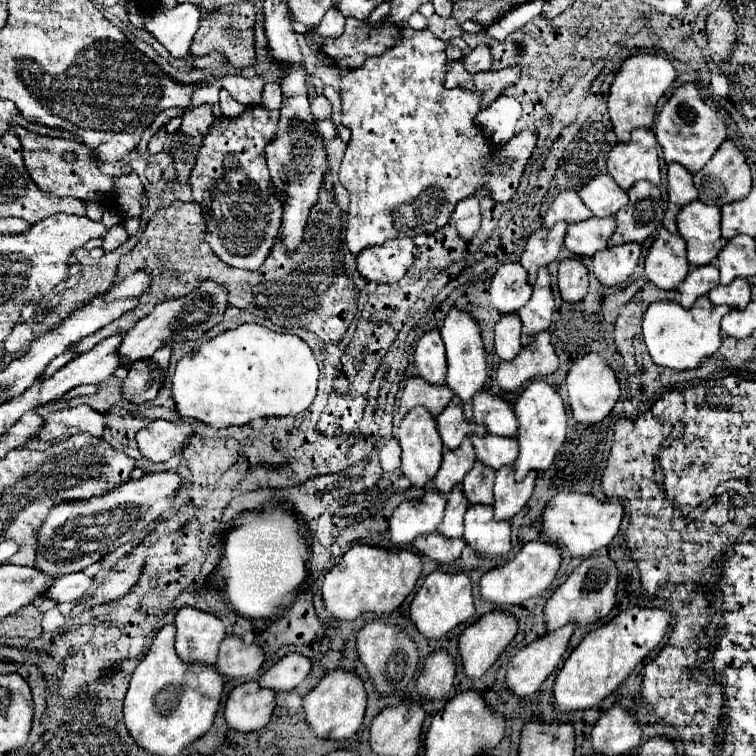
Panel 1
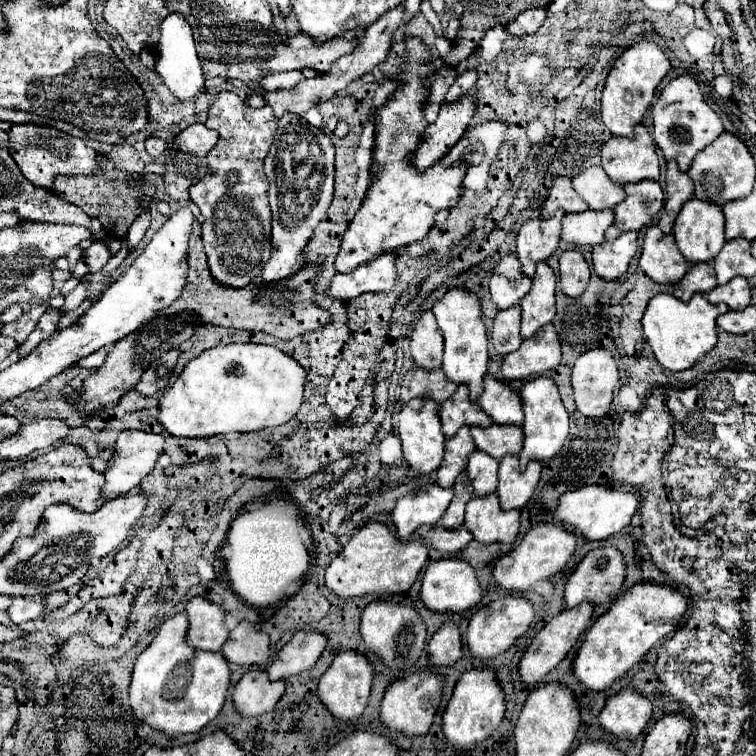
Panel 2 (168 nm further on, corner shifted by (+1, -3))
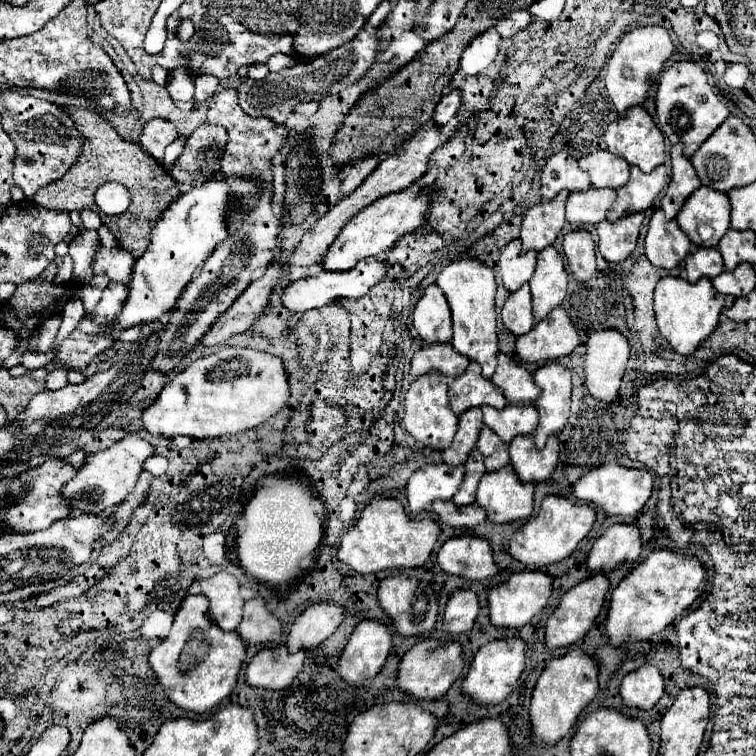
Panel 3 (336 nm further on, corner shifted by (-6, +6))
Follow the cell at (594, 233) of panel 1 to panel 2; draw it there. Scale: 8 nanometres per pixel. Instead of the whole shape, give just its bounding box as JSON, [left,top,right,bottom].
[562,211,614,247]

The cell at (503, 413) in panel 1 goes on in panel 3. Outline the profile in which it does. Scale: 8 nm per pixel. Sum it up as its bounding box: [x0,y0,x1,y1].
[491,352,539,402]

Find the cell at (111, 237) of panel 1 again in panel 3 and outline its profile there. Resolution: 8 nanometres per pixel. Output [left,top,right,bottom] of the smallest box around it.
[69,230,99,284]

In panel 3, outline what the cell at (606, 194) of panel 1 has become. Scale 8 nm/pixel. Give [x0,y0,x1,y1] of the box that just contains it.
[579,150,629,188]

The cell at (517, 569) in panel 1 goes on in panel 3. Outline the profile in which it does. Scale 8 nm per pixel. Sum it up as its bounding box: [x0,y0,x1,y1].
[509,496,597,568]

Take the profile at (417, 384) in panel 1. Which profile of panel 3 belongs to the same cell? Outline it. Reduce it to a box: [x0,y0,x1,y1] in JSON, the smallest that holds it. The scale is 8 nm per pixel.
[411,342,469,376]

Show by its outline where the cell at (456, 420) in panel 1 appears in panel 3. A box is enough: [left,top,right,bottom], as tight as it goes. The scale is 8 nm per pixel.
[449,362,507,414]

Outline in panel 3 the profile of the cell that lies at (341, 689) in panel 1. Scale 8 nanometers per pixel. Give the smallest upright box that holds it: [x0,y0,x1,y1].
[339,620,391,686]

